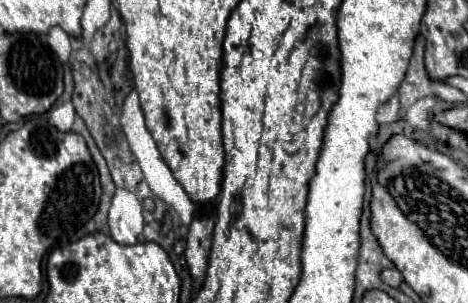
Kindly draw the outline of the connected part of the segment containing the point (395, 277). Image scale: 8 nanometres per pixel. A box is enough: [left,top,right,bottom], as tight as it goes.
[381,269,403,287]

